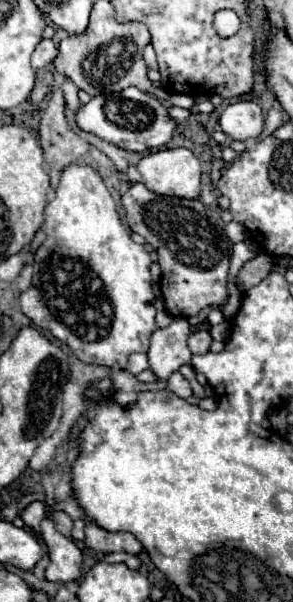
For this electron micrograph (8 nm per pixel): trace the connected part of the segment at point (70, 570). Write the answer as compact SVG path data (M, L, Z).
M45 517L41 521L41 535L49 549L49 565L45 569L47 581L69 583L81 577L81 549L77 543L65 535L61 535L53 523L53 519Z

